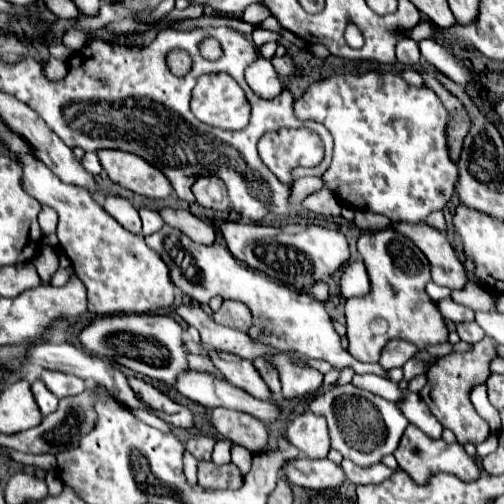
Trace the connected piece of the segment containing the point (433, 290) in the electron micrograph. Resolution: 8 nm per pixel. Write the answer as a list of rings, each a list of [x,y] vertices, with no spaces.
[[[430,282],[430,284],[426,286],[426,292],[430,294],[430,298],[432,298],[434,302],[440,302],[440,300],[444,300],[444,298],[450,296],[450,290],[448,290],[448,288],[438,286],[438,284],[434,284],[434,282]]]

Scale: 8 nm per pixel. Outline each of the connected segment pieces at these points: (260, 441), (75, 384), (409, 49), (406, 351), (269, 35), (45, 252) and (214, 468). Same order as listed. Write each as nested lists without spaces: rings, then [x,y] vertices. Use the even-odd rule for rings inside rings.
[[[214,408],[212,412],[212,426],[226,436],[230,442],[246,446],[248,450],[264,450],[268,432],[266,426],[240,410],[230,410],[230,408]]]
[[[42,370],[40,380],[46,384],[46,388],[56,398],[78,396],[78,394],[82,394],[82,390],[86,390],[86,382],[78,376],[72,376],[72,374],[50,374],[48,370]]]
[[[410,38],[398,40],[398,44],[396,44],[396,60],[402,62],[402,64],[408,64],[408,66],[418,64],[418,60],[420,60],[418,44],[414,40],[410,40]]]
[[[390,340],[390,342],[388,342],[388,348],[382,350],[378,364],[380,364],[384,370],[396,368],[396,366],[402,368],[414,354],[416,354],[414,344],[404,342],[404,340]]]
[[[262,26],[254,28],[254,32],[252,32],[252,40],[254,40],[256,46],[262,46],[262,44],[266,44],[266,42],[270,42],[270,40],[278,40],[278,38],[280,38],[278,32],[266,30],[266,28],[262,28]]]
[[[42,246],[40,252],[38,252],[38,256],[36,256],[32,262],[34,262],[34,266],[36,266],[36,270],[38,270],[38,274],[40,274],[40,278],[42,278],[44,284],[48,282],[48,278],[50,278],[50,276],[54,274],[54,270],[58,268],[58,256],[56,256],[56,252],[54,252],[52,248],[48,248],[48,246]]]
[[[198,462],[198,484],[204,490],[218,490],[218,488],[240,488],[244,482],[234,464],[218,466],[214,462]]]

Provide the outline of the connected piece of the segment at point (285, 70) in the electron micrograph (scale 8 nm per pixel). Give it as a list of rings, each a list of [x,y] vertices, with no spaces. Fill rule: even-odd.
[[[286,54],[286,56],[274,56],[272,58],[272,66],[276,68],[276,72],[282,76],[282,78],[290,78],[290,76],[294,76],[294,72],[296,72],[296,64],[294,64],[294,60]]]

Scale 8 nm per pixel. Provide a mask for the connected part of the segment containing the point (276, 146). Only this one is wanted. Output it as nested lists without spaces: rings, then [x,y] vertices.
[[[282,128],[260,138],[258,154],[272,173],[284,182],[291,182],[294,168],[320,164],[324,158],[324,144],[312,130]]]

